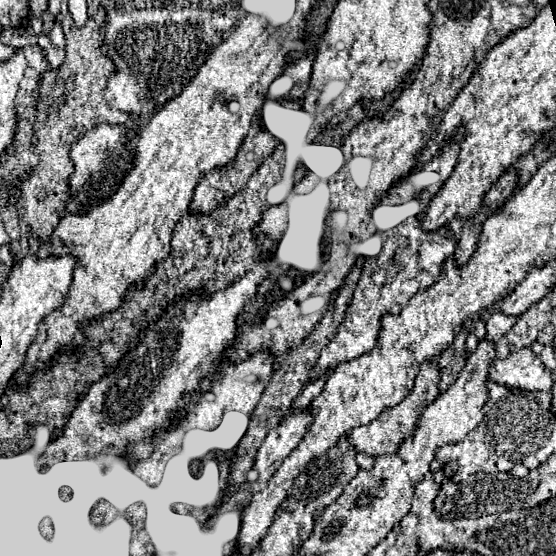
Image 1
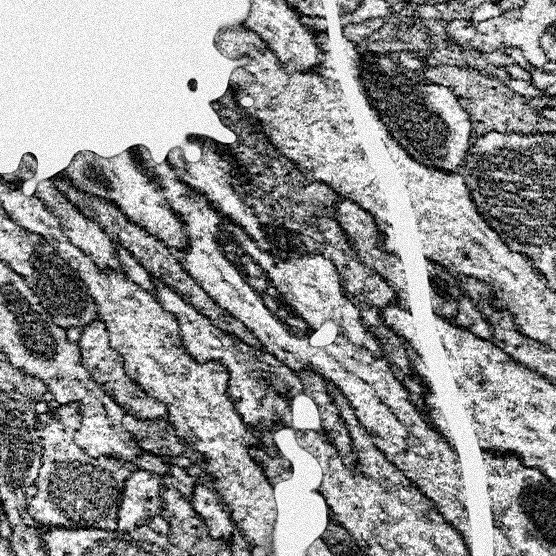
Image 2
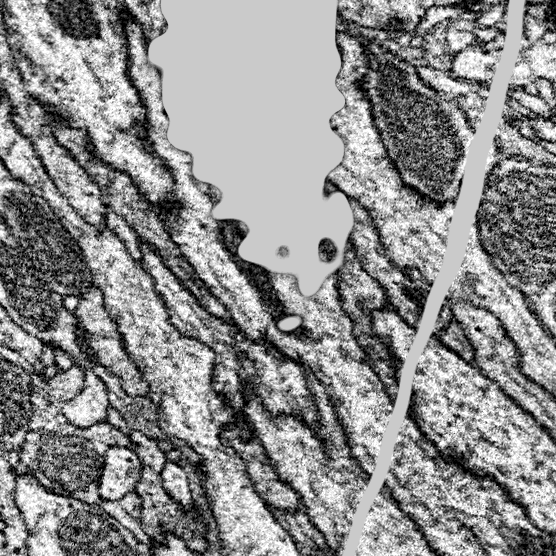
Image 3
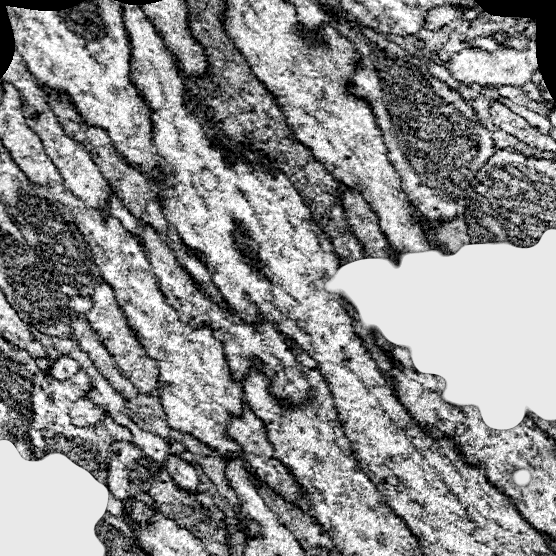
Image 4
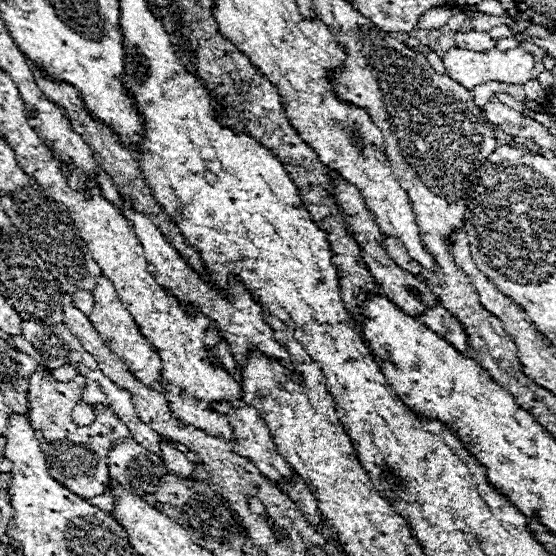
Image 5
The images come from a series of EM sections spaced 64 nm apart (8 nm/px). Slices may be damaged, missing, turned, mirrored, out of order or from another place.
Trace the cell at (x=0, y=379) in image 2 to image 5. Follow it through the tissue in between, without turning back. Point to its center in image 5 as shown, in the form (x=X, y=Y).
(x=2, y=315)

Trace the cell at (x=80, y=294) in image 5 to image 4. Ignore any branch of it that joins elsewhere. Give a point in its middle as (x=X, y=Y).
(x=79, y=304)

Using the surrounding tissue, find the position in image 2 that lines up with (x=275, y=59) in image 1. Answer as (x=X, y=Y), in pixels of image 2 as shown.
(x=503, y=308)

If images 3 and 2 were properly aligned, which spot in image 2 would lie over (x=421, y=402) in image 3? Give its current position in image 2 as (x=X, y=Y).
(x=421, y=384)

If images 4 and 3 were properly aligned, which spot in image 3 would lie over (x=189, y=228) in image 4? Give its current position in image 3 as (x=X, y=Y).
(x=178, y=225)

